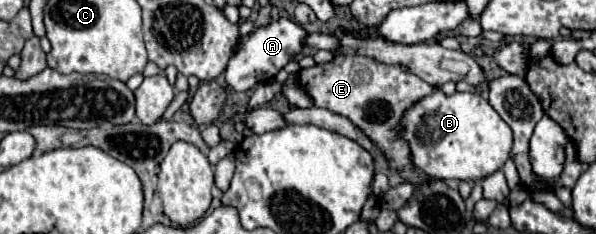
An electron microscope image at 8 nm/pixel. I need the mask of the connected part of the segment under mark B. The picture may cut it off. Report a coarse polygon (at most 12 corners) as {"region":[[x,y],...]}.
{"region":[[475,92],[405,112],[415,166],[475,182],[507,162],[511,128]]}

